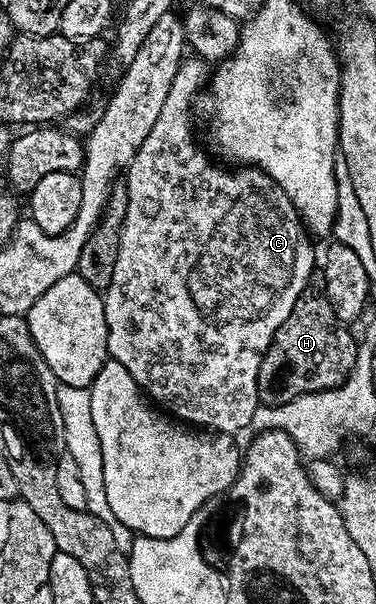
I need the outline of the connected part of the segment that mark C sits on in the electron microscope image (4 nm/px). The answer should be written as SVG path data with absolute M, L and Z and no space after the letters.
M197 56L183 57L180 68L176 72L176 80L172 80L172 88L168 88L164 108L160 108L160 116L156 116L156 124L152 124L152 132L144 136L144 144L140 144L136 156L130 161L125 171L128 212L124 216L124 232L120 236L120 256L116 256L116 272L112 272L112 284L108 284L108 288L104 291L106 323L108 324L108 354L113 361L124 364L124 368L128 368L136 384L141 386L143 391L163 411L169 412L175 419L194 428L237 435L238 430L244 428L246 430L251 425L253 413L260 405L258 377L262 358L270 347L270 342L274 339L274 334L280 328L280 324L288 320L300 292L304 292L304 288L315 273L316 258L314 262L313 246L315 243L303 224L298 210L292 204L292 200L288 200L284 188L280 188L280 184L272 180L272 176L268 176L263 170L249 164L241 168L230 168L234 170L225 170L224 167L217 166L198 147L198 142L194 139L194 118L190 115L190 101L201 90L203 93L208 82L208 70L206 74L206 69L208 66L203 59Z

